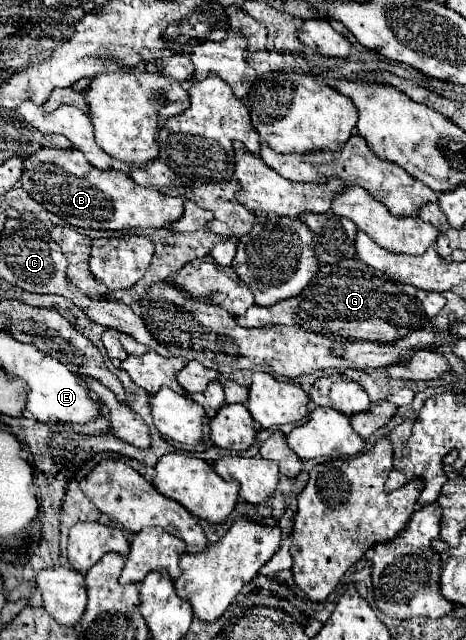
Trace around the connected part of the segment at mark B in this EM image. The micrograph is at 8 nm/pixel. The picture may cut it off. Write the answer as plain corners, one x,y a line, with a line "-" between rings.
41,149
25,165
21,187
47,211
59,215
73,227
101,231
163,229
183,215
183,197
165,195
157,187
139,187
129,175
115,169
99,171
75,149

